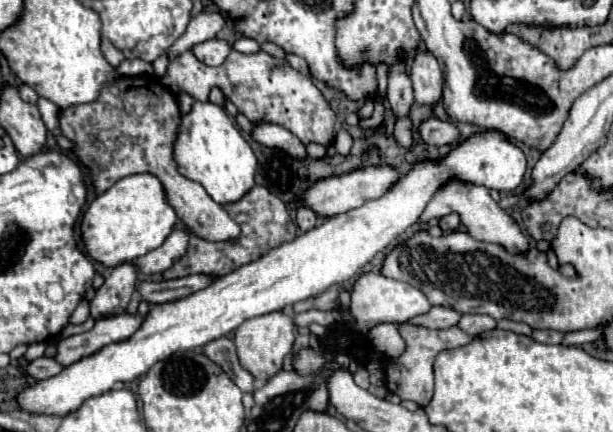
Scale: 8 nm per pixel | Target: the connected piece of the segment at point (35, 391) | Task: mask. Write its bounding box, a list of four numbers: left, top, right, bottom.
[17,132,527,416]

